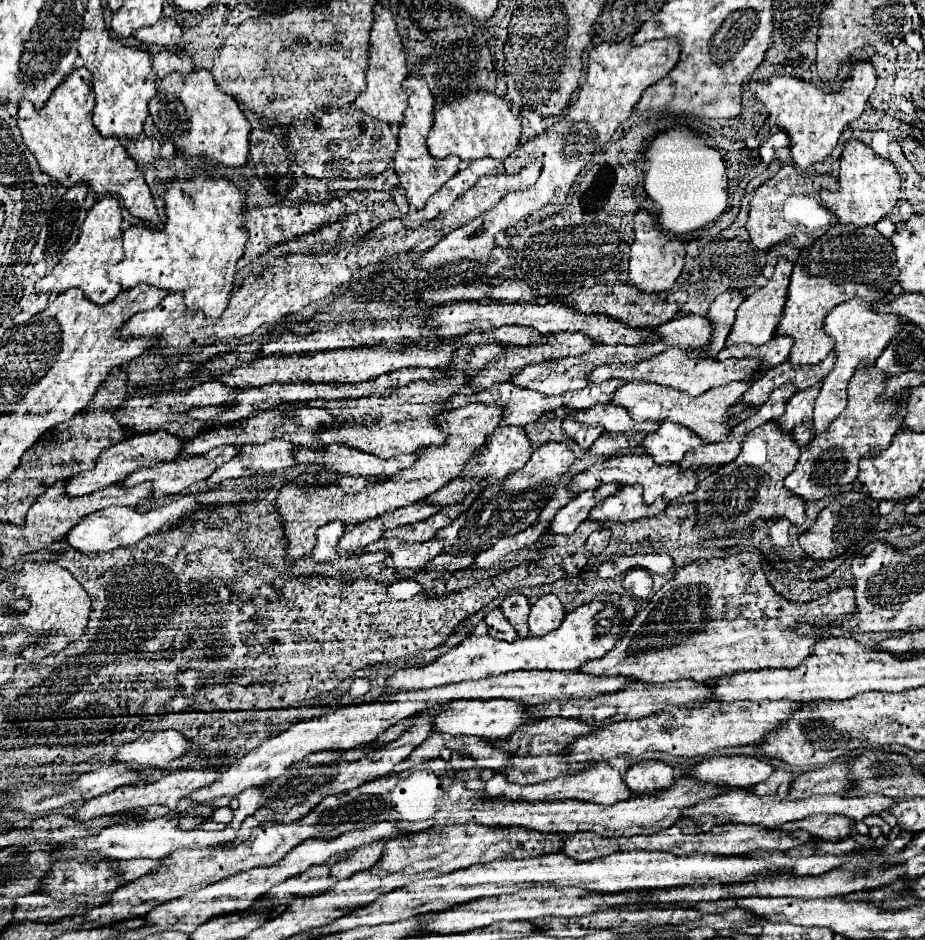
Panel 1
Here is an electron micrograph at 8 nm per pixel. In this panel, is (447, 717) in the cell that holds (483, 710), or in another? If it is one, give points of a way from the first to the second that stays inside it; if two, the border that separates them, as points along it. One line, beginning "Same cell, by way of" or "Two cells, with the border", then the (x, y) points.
Same cell, by way of (465, 714)

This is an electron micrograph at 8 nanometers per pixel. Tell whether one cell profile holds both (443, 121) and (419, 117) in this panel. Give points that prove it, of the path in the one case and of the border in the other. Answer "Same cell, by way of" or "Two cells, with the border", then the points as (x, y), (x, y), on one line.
Two cells, with the border (435, 103), (433, 124), (429, 129), (428, 139), (426, 140), (428, 152), (438, 160), (444, 159), (449, 155), (456, 155), (461, 160)

